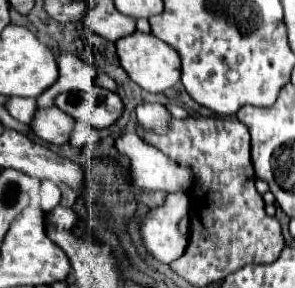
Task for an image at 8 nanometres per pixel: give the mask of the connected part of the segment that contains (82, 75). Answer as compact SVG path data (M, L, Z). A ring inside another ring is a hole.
M58 52L58 70L60 76L56 80L56 84L52 84L46 92L42 92L38 96L38 108L46 108L54 104L54 98L60 92L68 92L68 90L92 90L92 76L94 76L94 68L90 68L86 62L82 62L78 56L74 54L66 54L66 52Z

